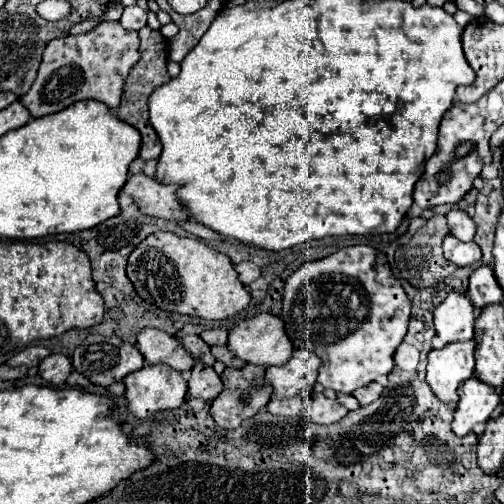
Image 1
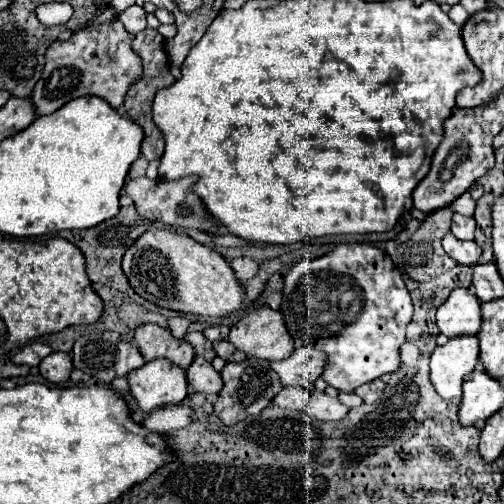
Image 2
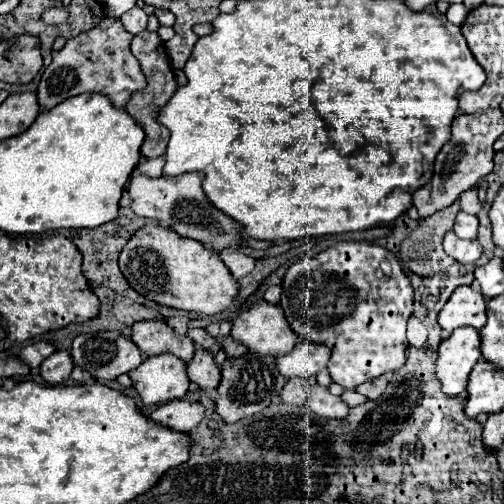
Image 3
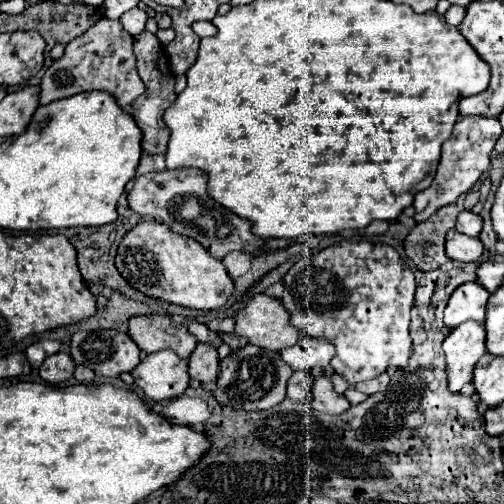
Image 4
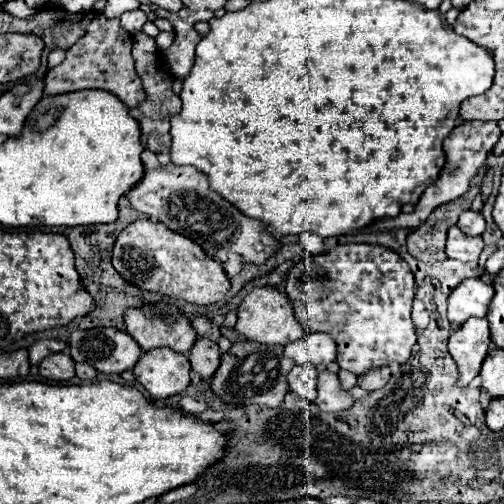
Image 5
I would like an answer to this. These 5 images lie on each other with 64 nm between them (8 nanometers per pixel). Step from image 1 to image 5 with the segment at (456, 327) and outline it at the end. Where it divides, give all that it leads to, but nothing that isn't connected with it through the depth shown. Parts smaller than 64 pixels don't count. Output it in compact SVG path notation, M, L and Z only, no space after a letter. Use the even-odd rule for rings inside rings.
M468 278L448 298L448 320L464 324L468 318L484 318L492 300L492 286L480 278Z

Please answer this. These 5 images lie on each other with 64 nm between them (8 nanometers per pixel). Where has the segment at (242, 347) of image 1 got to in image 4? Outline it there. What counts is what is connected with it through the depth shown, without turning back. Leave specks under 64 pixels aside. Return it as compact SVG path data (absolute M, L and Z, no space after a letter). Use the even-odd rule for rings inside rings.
M256 294L242 310L238 310L234 334L272 352L282 352L300 338L300 332L292 328L282 302L266 294Z

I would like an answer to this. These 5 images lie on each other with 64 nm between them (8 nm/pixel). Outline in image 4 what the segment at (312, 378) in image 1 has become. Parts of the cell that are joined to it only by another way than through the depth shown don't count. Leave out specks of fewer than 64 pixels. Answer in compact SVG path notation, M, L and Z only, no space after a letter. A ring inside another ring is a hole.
M302 336L292 348L280 352L280 356L292 370L310 370L316 376L330 364L334 348L324 338Z

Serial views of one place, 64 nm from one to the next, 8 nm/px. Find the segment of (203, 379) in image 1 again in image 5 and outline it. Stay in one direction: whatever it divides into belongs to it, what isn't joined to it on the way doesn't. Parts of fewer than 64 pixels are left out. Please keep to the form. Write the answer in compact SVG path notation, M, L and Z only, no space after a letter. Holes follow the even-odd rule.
M196 340L196 344L190 350L190 364L192 370L196 374L200 374L206 382L210 382L210 378L214 376L214 372L220 366L220 352L218 352L218 344L212 340Z

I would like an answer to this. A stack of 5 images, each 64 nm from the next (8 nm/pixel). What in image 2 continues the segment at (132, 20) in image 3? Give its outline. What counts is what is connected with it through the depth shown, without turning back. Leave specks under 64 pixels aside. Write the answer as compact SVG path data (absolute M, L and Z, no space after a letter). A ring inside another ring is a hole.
M136 4L130 6L128 10L124 10L118 18L124 24L124 28L128 32L132 32L132 34L136 34L136 32L140 32L140 30L146 28L146 10L140 8L140 6L136 6Z

